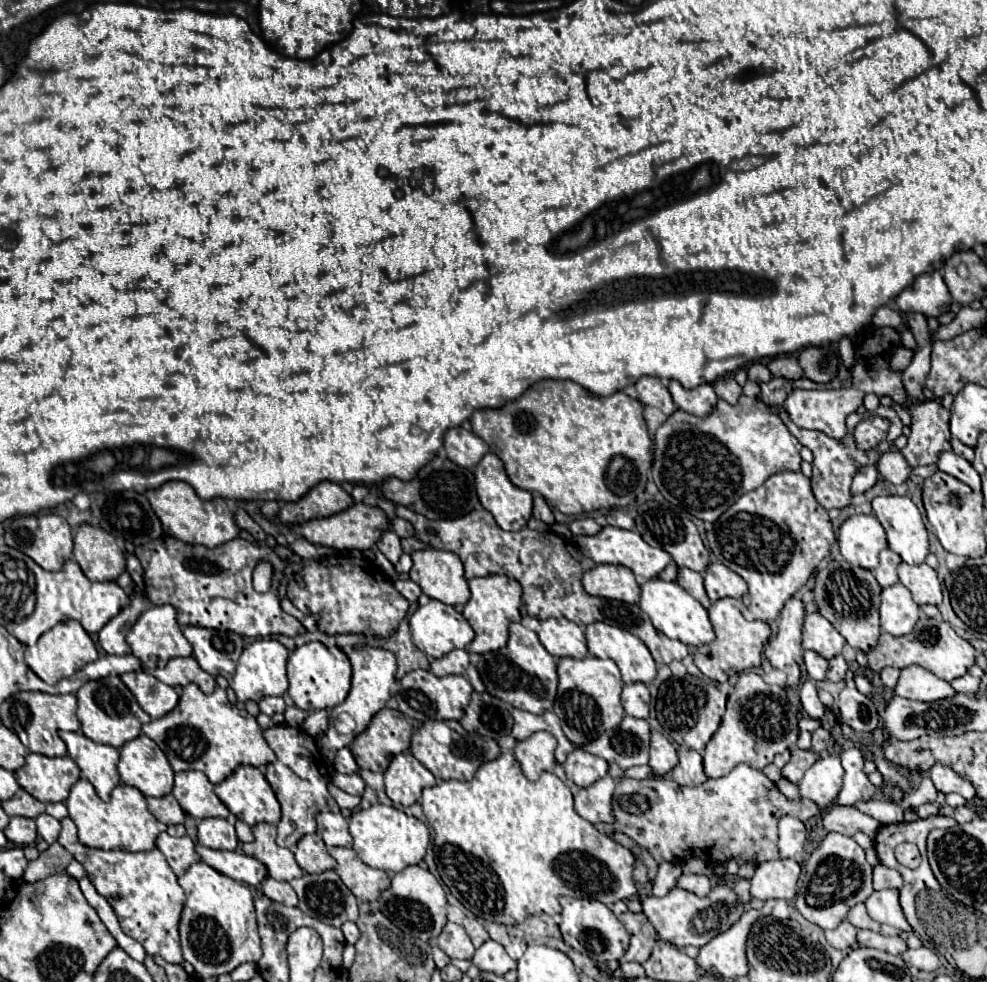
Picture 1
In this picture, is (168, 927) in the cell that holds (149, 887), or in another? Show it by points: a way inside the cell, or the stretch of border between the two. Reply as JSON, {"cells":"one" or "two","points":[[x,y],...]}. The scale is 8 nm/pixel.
{"cells":"one","points":[[161,893]]}

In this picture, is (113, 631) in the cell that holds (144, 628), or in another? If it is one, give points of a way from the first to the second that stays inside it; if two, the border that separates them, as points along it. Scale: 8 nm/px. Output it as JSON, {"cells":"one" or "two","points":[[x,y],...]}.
{"cells":"two","points":[[130,654],[131,648],[126,642],[126,636],[140,617],[140,614],[147,610],[150,604]]}

